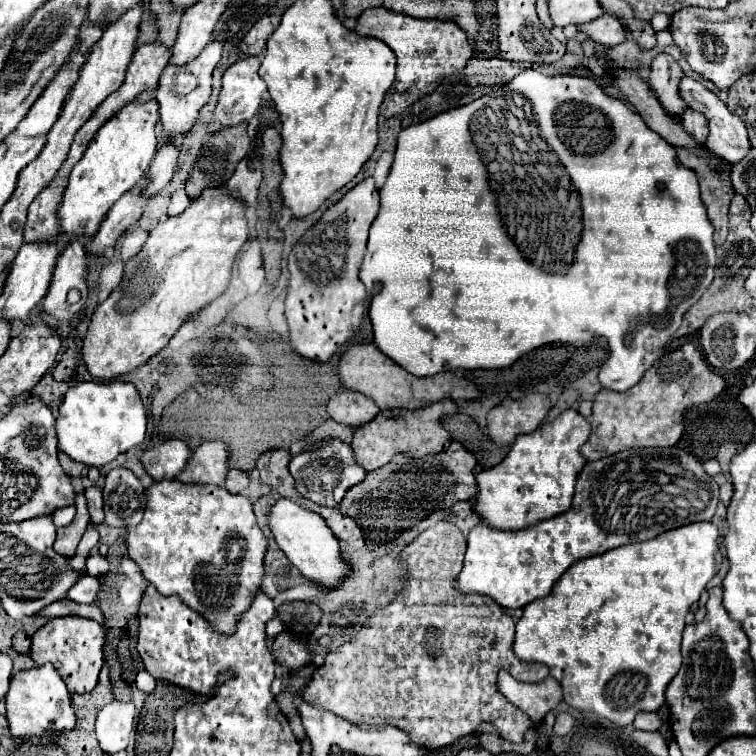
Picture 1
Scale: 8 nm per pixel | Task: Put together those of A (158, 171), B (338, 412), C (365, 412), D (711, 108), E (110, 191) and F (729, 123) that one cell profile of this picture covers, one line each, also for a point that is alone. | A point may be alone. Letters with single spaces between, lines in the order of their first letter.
A
B C
D F
E

